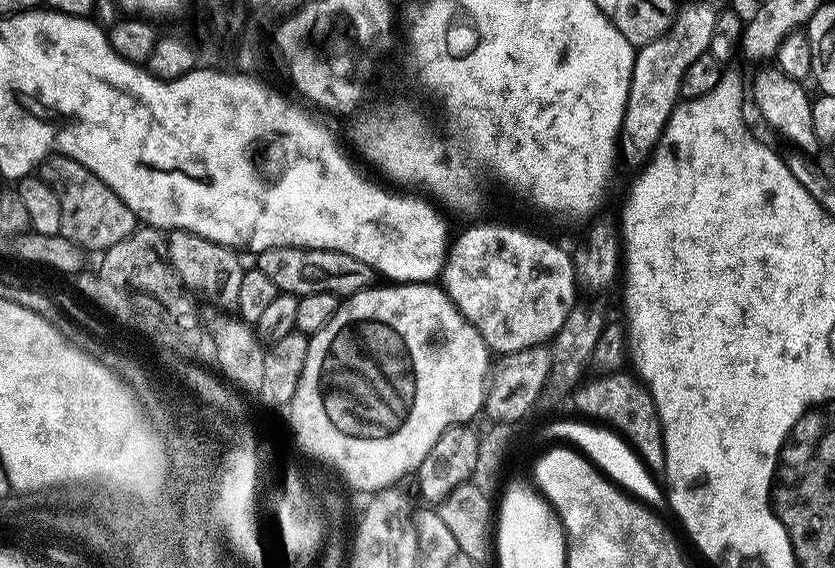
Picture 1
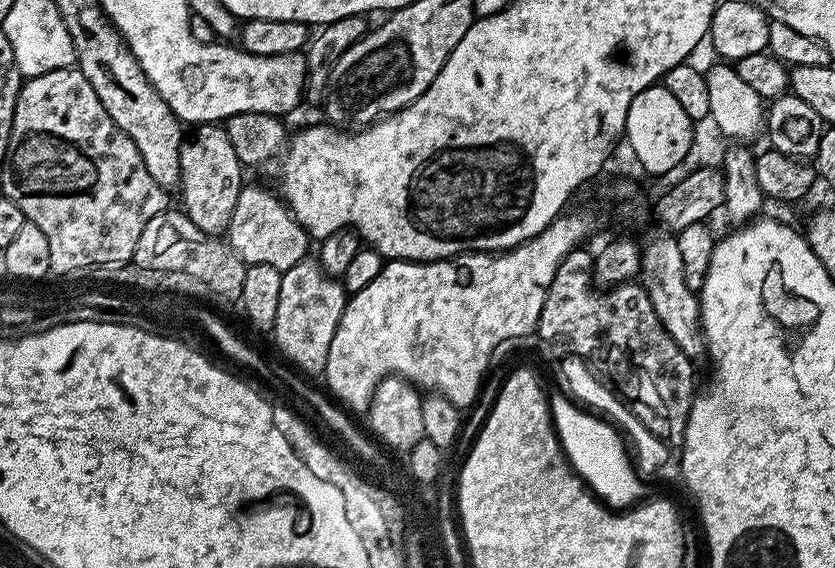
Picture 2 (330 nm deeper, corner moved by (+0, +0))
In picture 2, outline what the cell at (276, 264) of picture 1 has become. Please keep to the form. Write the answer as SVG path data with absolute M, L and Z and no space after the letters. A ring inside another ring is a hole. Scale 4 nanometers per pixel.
M245 186L238 194L226 242L244 259L245 265L274 266L274 270L285 272L290 266L298 266L298 262L309 255L310 237L296 217L289 213L279 195L271 196L264 188Z

